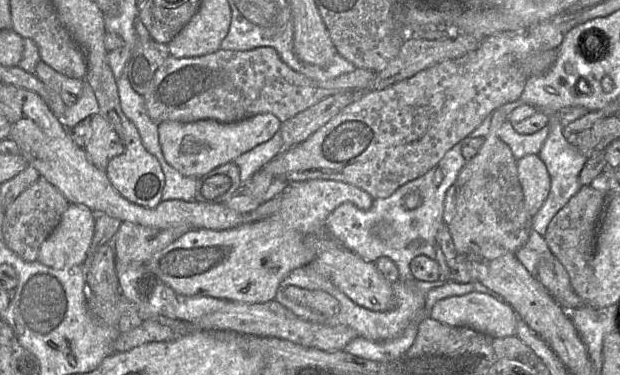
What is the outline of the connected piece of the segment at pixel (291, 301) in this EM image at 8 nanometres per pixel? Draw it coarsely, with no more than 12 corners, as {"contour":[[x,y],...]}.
{"contour":[[306,265],[274,301],[304,320],[386,341],[424,314],[445,283],[395,281],[395,306],[372,311]]}

